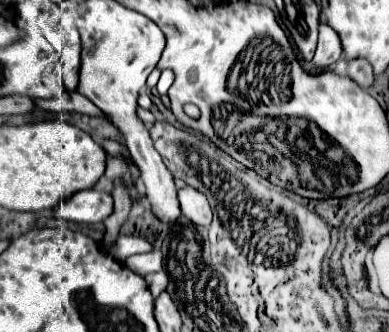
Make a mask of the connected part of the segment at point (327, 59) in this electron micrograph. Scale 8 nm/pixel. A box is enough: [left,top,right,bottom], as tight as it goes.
[313,24,341,70]

